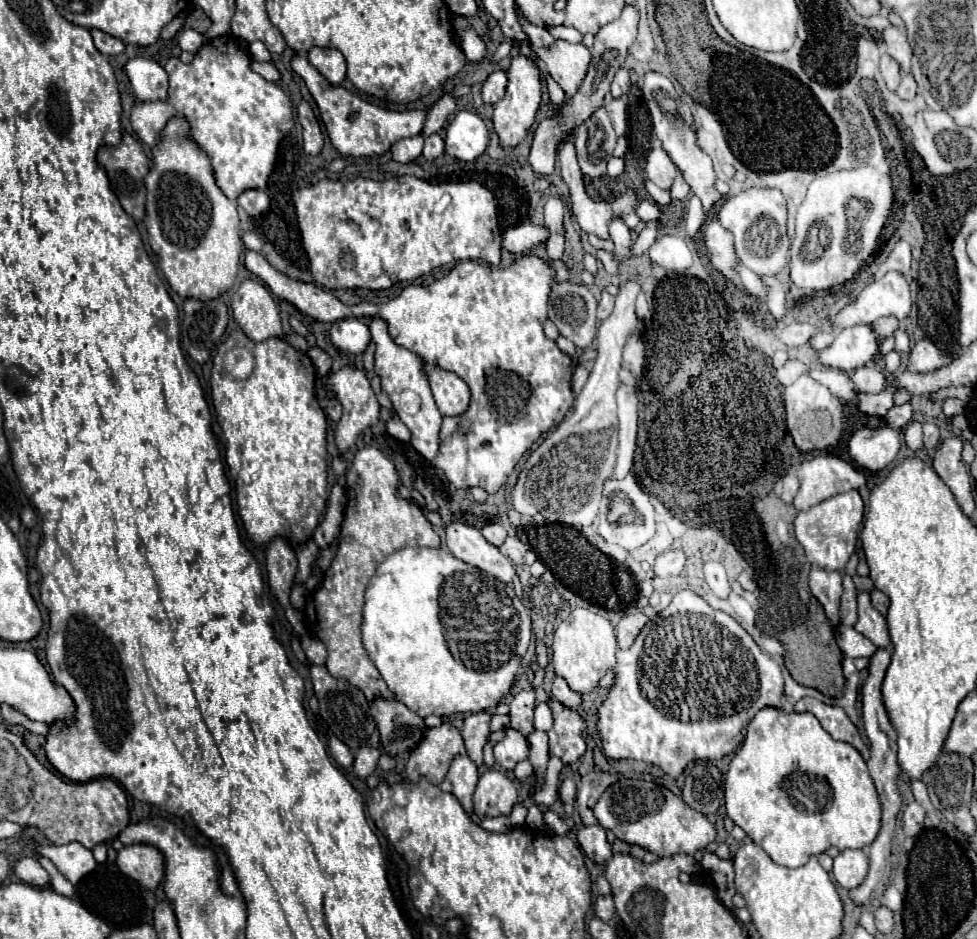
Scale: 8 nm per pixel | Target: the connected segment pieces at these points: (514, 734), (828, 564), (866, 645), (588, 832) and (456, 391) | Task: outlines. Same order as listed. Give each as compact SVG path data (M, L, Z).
M506 728L504 740L494 746L496 764L502 770L514 770L520 760L528 758L528 740L514 728Z
M858 490L836 494L812 506L810 510L798 512L794 520L794 530L796 530L798 542L804 546L808 562L824 570L844 570L848 558L854 552L862 518L864 518L864 502Z
M840 626L836 630L836 642L838 642L840 650L848 658L860 658L860 656L868 658L868 656L872 656L878 650L866 636L862 636L860 632L856 632L850 626Z
M584 826L584 828L580 828L578 830L578 844L582 846L584 854L598 864L608 862L610 856L612 856L610 844L606 840L606 830L602 826Z
M424 364L424 374L430 382L436 406L444 416L458 416L468 408L470 390L460 376L434 364Z

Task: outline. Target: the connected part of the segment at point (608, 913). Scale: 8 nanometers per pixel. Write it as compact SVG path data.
M596 896L596 902L594 902L594 914L608 922L612 916L614 916L614 900L612 896Z

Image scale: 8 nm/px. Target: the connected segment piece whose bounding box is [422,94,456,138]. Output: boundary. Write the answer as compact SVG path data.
M442 94L442 96L432 104L432 108L430 108L428 114L426 114L426 122L424 122L424 128L422 128L422 136L428 138L430 134L442 130L446 118L448 118L454 110L456 110L456 102L452 100L452 96L450 96L450 94Z

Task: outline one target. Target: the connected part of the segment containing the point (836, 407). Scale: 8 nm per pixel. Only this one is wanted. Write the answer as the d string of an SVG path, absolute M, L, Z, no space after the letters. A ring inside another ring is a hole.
M808 374L800 376L794 384L784 388L784 404L786 404L786 424L792 434L796 446L804 452L822 450L834 446L842 434L842 404L830 390L818 384Z

